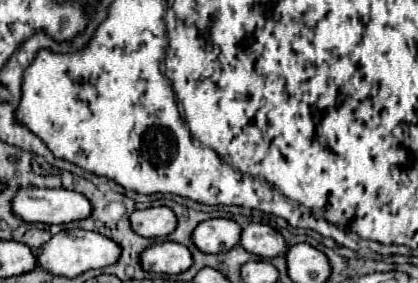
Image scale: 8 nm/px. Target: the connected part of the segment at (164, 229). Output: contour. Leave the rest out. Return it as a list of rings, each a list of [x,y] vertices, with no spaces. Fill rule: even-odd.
[[[153,206],[131,214],[131,228],[145,238],[163,238],[177,228],[177,216],[169,206]]]

